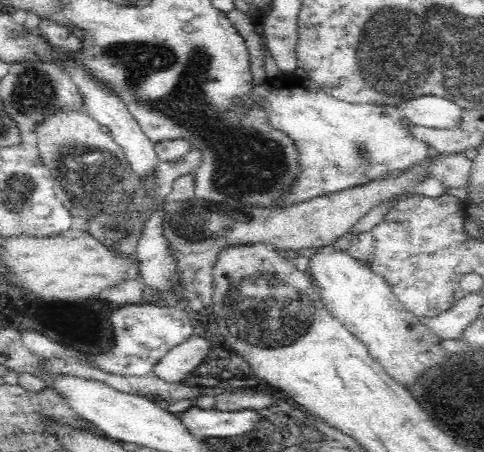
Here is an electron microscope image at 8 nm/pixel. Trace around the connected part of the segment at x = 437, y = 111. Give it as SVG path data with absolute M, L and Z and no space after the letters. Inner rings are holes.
M422 95L397 106L412 125L434 129L452 129L458 125L462 107L453 100Z

